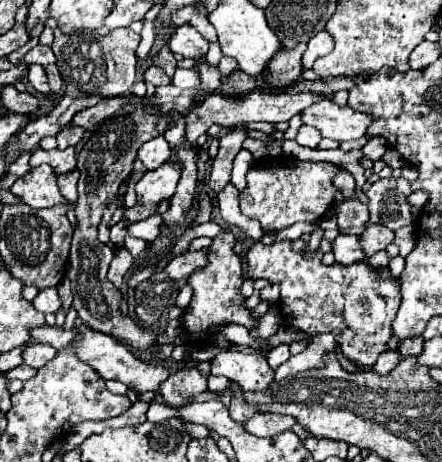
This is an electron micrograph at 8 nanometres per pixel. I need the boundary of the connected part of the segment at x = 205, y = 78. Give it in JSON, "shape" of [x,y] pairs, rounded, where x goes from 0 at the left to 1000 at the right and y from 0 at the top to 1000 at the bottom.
{"shape":[[[457,136],[452,145],[448,145],[448,158],[452,158],[452,197],[484,197],[484,193],[493,193],[498,188],[498,175],[502,175],[502,167],[498,167],[498,158],[493,158],[493,149],[489,145],[471,145],[466,136]]]}

